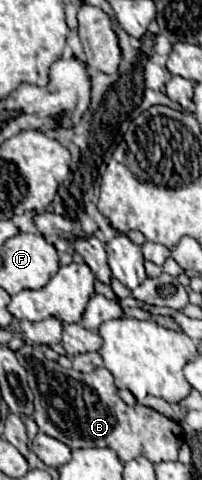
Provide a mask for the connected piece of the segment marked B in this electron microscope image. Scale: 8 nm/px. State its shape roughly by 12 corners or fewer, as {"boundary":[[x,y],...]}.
{"boundary":[[22,344],[34,420],[70,448],[178,460],[182,426],[126,404],[104,366]]}

